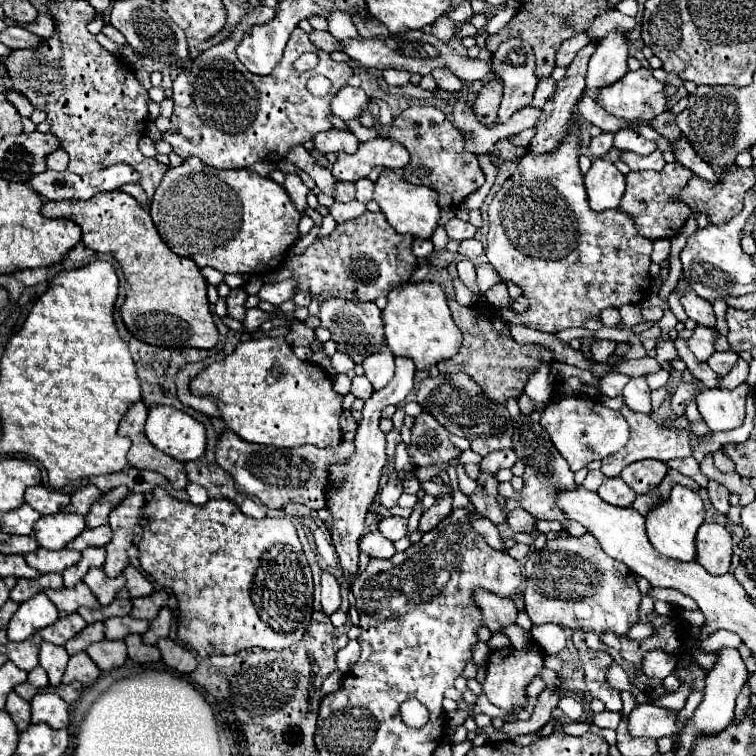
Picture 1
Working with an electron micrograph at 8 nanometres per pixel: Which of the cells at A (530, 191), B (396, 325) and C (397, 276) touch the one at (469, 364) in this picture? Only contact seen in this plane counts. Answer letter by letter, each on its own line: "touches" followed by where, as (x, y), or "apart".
A: touches (500, 318)
B: touches (458, 329)
C: apart

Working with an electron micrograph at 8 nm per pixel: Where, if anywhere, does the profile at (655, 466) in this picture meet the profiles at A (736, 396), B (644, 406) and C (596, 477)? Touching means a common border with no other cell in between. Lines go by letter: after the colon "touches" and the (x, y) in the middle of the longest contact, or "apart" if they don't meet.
A: apart
B: apart
C: apart

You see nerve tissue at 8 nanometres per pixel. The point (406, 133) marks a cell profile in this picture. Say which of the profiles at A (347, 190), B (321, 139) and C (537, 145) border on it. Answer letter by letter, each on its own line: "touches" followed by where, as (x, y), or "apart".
A: apart
B: apart
C: apart

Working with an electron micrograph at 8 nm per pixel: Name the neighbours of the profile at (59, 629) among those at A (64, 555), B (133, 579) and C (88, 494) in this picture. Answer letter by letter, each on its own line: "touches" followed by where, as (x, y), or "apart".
A: apart
B: apart
C: apart

